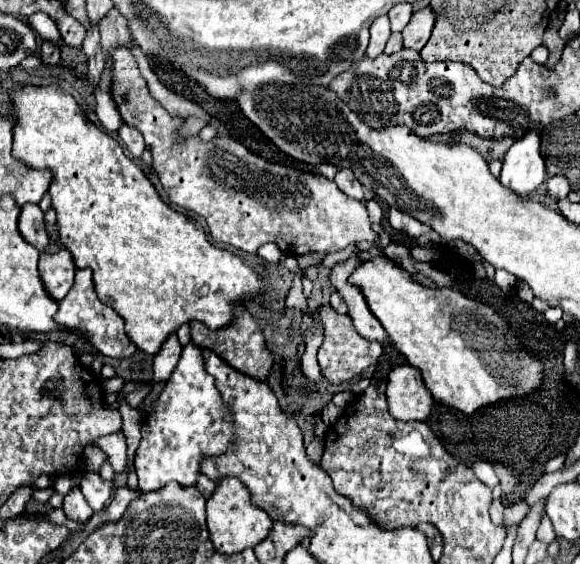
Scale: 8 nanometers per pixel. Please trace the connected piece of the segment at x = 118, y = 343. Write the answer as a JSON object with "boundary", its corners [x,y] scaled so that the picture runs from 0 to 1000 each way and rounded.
{"boundary":[[[136,475],[129,482],[129,504],[119,514],[116,528],[109,535],[102,535],[102,553],[95,557],[95,571],[112,589],[140,589],[147,596],[147,603],[178,631],[209,638],[209,635],[226,635],[236,624],[236,613],[219,599],[219,592],[212,585],[212,564],[195,546],[188,546],[184,539],[178,539],[167,528],[153,475]]]}

